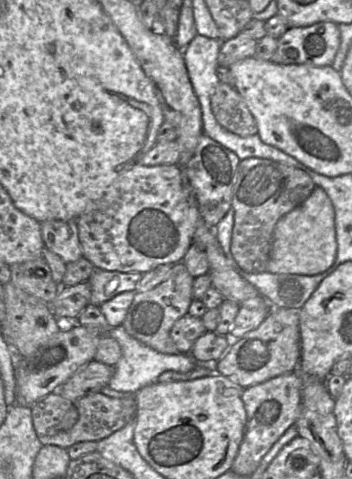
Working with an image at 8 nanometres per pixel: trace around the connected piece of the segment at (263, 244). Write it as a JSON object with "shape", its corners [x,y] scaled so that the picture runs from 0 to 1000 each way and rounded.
{"shape":[[[756,330],[682,334],[662,388],[665,438],[653,524],[699,568],[759,566],[776,484],[790,459],[861,424],[895,392],[875,361],[835,347]]]}

